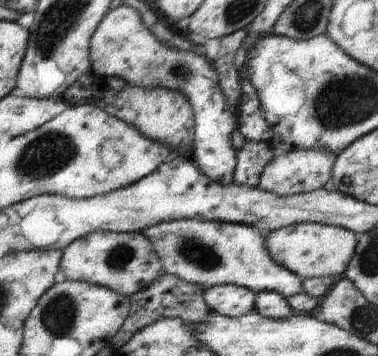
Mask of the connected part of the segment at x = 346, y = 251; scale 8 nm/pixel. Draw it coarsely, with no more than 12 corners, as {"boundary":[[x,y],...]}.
{"boundary":[[301,223],[266,232],[269,257],[302,279],[341,279],[359,236]]}

